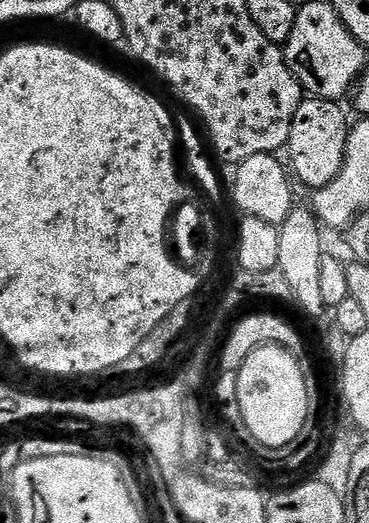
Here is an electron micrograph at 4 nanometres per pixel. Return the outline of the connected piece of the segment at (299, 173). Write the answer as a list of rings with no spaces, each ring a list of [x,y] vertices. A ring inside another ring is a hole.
[[[306,98],[298,106],[298,114],[294,114],[294,122],[290,122],[286,164],[291,175],[297,181],[300,179],[308,190],[330,186],[330,182],[338,178],[344,165],[350,119],[348,120],[347,114],[340,107],[341,105],[334,100]]]

